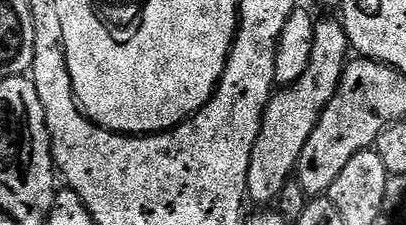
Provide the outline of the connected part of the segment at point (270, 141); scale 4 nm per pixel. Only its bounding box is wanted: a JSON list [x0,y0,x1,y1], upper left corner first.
[246,18,351,204]

